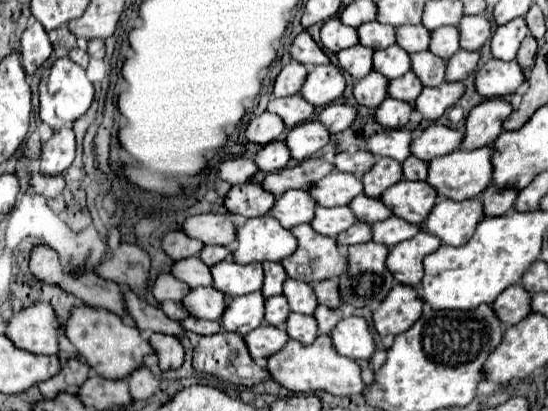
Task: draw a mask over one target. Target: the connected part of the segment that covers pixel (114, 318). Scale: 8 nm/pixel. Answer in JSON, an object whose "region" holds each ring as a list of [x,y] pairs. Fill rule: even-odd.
{"region":[[[74,305],[70,309],[68,323],[64,327],[66,337],[76,347],[76,351],[86,359],[86,363],[106,379],[122,379],[134,369],[142,367],[146,353],[152,353],[148,341],[142,339],[140,331],[134,325],[124,323],[118,315],[90,305]]]}

